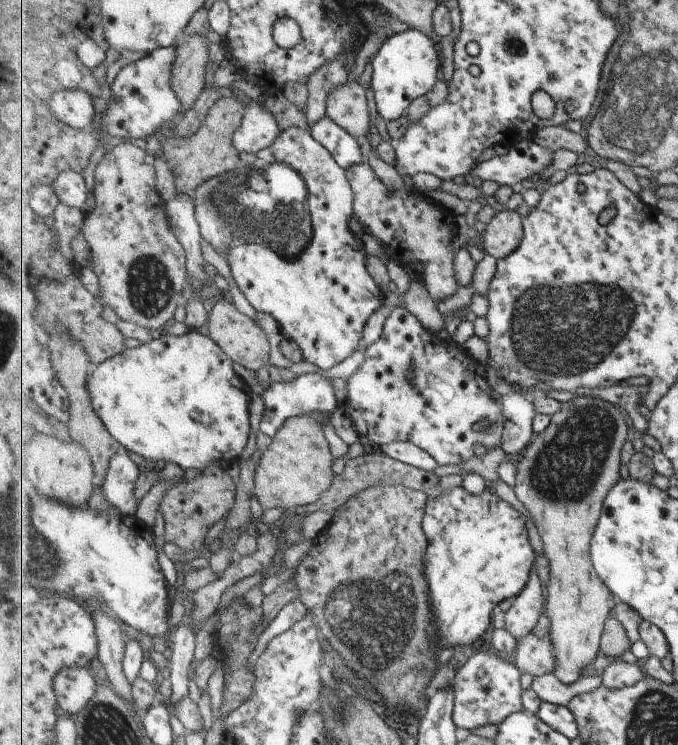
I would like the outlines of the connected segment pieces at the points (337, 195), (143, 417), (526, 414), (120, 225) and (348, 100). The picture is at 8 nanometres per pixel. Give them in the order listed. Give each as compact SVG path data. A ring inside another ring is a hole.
M292 127L283 130L281 136L257 157L267 164L285 163L294 169L308 188L307 204L311 212L314 236L309 248L297 258L285 258L277 254L268 243L236 244L226 256L230 273L238 288L246 296L252 307L259 312L268 313L279 324L283 337L295 340L301 348L304 361L327 371L345 358L349 358L359 348L367 322L385 304L382 288L375 283L370 274L363 242L349 228L349 220L354 215L354 191L346 170L335 161L331 152L314 138L310 130Z
M197 330L182 336L164 333L157 340L126 349L93 367L87 389L96 414L127 451L151 461L174 463L183 471L195 469L202 473L217 460L235 465L253 433L250 416L253 392L237 375L234 364L213 338Z
M514 390L501 401L506 416L503 432L503 450L507 454L518 454L525 450L533 438L534 419L538 416L535 404L529 402L523 392Z
M132 140L123 141L105 153L94 170L96 203L81 227L92 255L89 268L99 281L99 297L119 319L148 330L162 330L173 319L187 287L188 274L185 248L171 227L163 198L155 188L156 165L155 156L149 154L144 145Z
M347 82L343 88L337 88L329 94L327 106L329 118L359 141L370 136L371 118L365 89L359 82Z

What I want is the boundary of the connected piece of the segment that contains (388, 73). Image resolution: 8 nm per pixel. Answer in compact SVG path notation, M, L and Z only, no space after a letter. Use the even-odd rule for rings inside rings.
M409 29L389 37L378 49L371 64L371 88L378 113L383 120L391 122L405 116L415 98L431 92L438 82L441 64L437 40L423 34L421 30Z

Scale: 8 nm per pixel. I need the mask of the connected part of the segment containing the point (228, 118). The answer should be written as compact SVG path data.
M220 98L209 110L206 119L199 127L198 131L191 137L175 138L175 140L165 140L165 154L163 157L168 168L174 175L174 186L178 194L193 194L195 189L204 184L205 181L232 171L243 171L239 150L233 146L233 136L242 126L245 116L245 106L235 98Z

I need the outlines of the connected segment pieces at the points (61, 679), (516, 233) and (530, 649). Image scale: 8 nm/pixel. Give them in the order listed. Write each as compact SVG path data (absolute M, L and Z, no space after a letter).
M69 666L53 680L61 709L79 714L97 693L98 679L87 667Z
M504 209L497 213L483 233L484 251L495 259L510 256L524 238L523 217L515 210Z
M529 634L526 638L517 640L513 663L523 674L535 679L553 673L555 664L557 664L554 651L554 643L549 635L546 638L537 638L537 636Z

